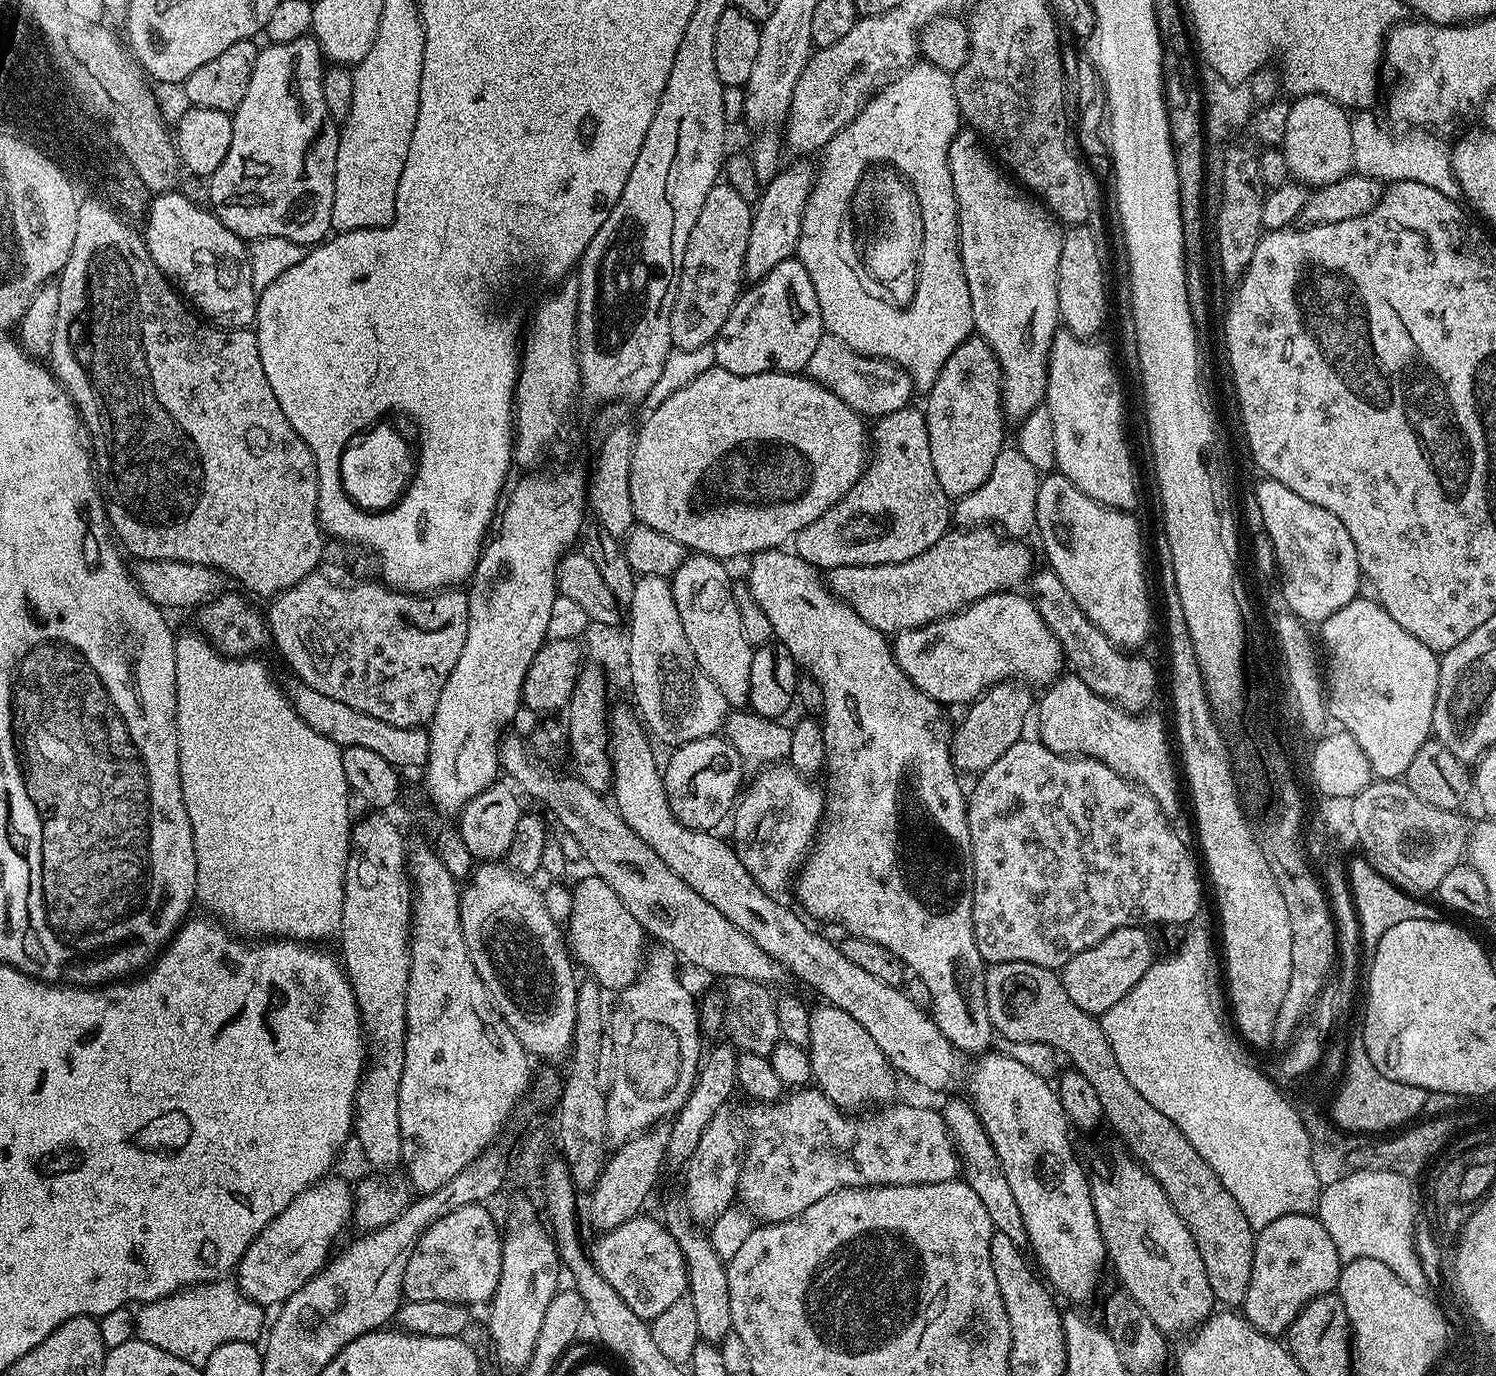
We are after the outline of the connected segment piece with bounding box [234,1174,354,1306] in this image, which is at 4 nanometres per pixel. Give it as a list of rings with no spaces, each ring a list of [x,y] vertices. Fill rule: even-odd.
[[[329,1174],[299,1192],[294,1202],[290,1202],[290,1206],[286,1206],[286,1210],[282,1210],[282,1214],[278,1214],[278,1218],[254,1238],[234,1269],[234,1280],[244,1299],[261,1306],[279,1306],[302,1290],[302,1286],[306,1286],[306,1282],[310,1282],[310,1278],[328,1263],[332,1243],[339,1238],[344,1227],[349,1227],[354,1203],[350,1184],[348,1188],[347,1182],[336,1175]]]

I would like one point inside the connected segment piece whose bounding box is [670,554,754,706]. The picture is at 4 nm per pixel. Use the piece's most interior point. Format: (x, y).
(702, 590)

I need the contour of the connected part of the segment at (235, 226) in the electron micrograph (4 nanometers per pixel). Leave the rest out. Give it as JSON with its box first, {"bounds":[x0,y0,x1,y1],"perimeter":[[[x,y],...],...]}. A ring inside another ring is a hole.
{"bounds":[208,35,340,246],"perimeter":[[[312,35],[302,36],[292,42],[273,44],[269,43],[257,53],[254,70],[251,71],[250,85],[242,102],[231,113],[233,122],[233,137],[226,156],[216,170],[211,174],[208,184],[208,200],[211,211],[221,220],[235,235],[245,242],[261,240],[277,236],[278,238],[290,238],[290,242],[298,242],[305,246],[315,246],[325,239],[333,231],[332,211],[334,210],[334,178],[336,177],[336,163],[338,162],[338,142],[340,141],[340,128],[337,121],[332,119],[331,112],[326,108],[325,95],[322,94],[322,82],[324,81],[324,59],[320,44]]]}

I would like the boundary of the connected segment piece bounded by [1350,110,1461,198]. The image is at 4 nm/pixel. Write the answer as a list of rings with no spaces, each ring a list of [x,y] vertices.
[[[1360,110],[1351,117],[1350,146],[1352,147],[1352,167],[1359,175],[1369,176],[1372,180],[1381,182],[1395,182],[1398,180],[1413,180],[1422,182],[1422,186],[1430,186],[1438,190],[1438,194],[1446,194],[1453,198],[1461,195],[1460,183],[1456,181],[1456,175],[1452,169],[1452,157],[1449,145],[1443,144],[1441,137],[1432,130],[1396,130],[1392,133],[1390,129],[1383,128],[1376,121],[1375,111]]]

